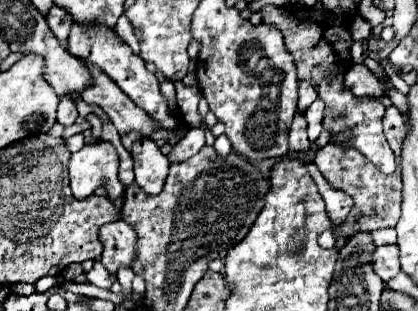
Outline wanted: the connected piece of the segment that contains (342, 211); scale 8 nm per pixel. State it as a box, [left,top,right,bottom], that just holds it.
[307,162,353,232]

